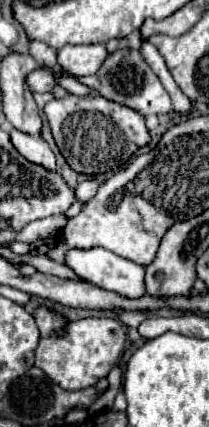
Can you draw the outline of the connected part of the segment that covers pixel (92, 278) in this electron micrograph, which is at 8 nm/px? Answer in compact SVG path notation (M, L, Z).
M72 248L66 252L66 266L72 268L82 280L120 292L128 298L140 298L146 292L144 268L106 248Z

